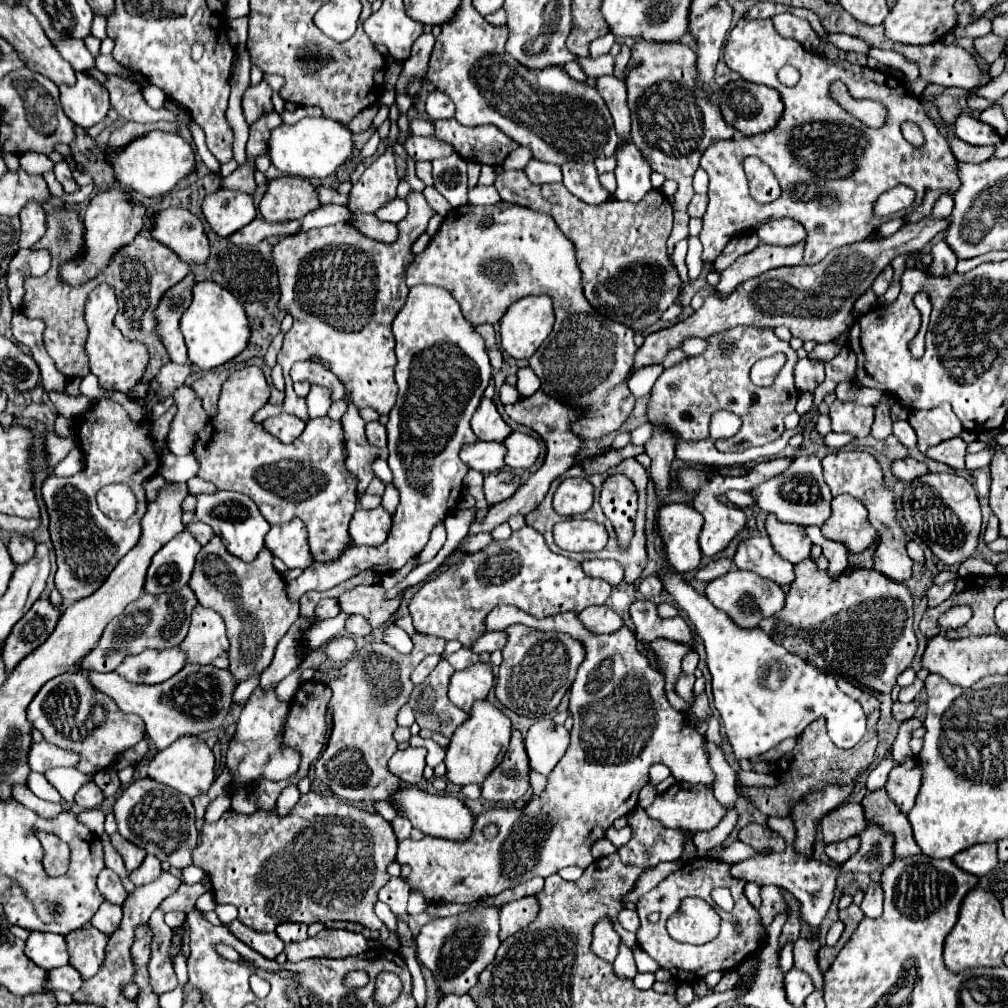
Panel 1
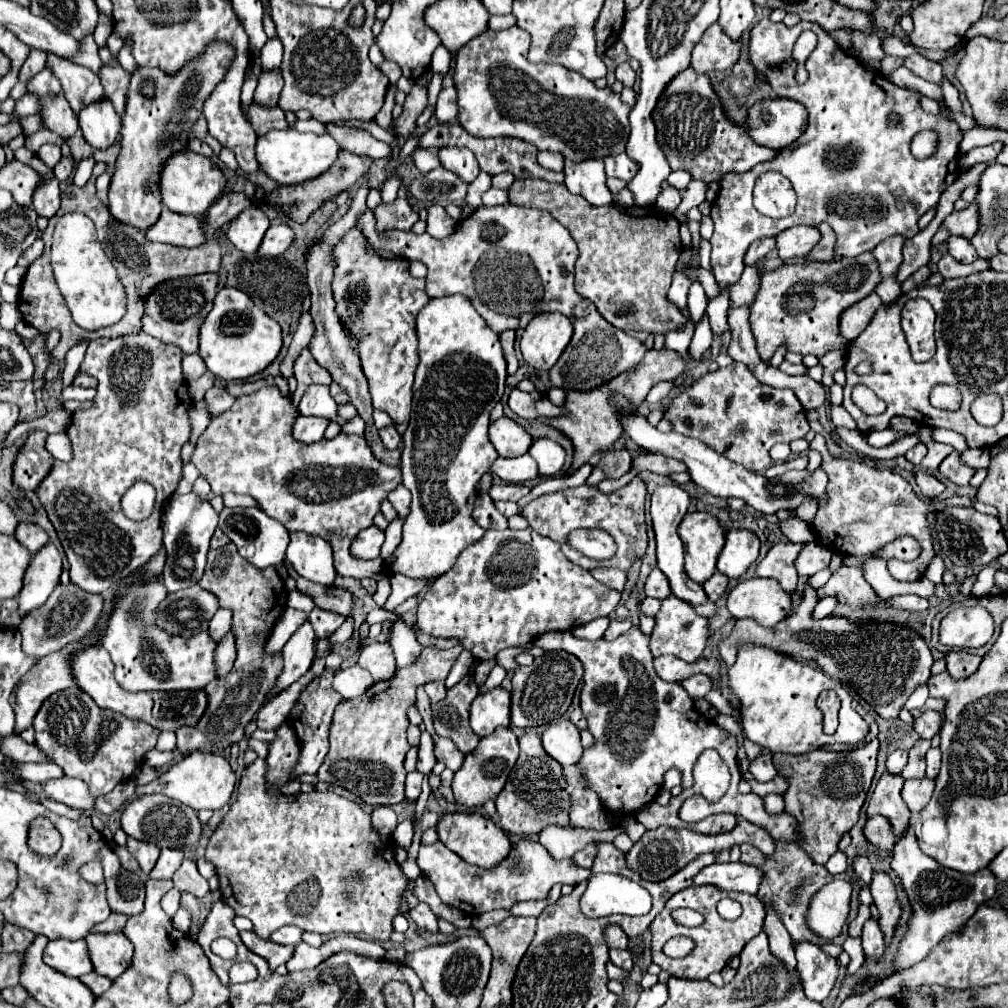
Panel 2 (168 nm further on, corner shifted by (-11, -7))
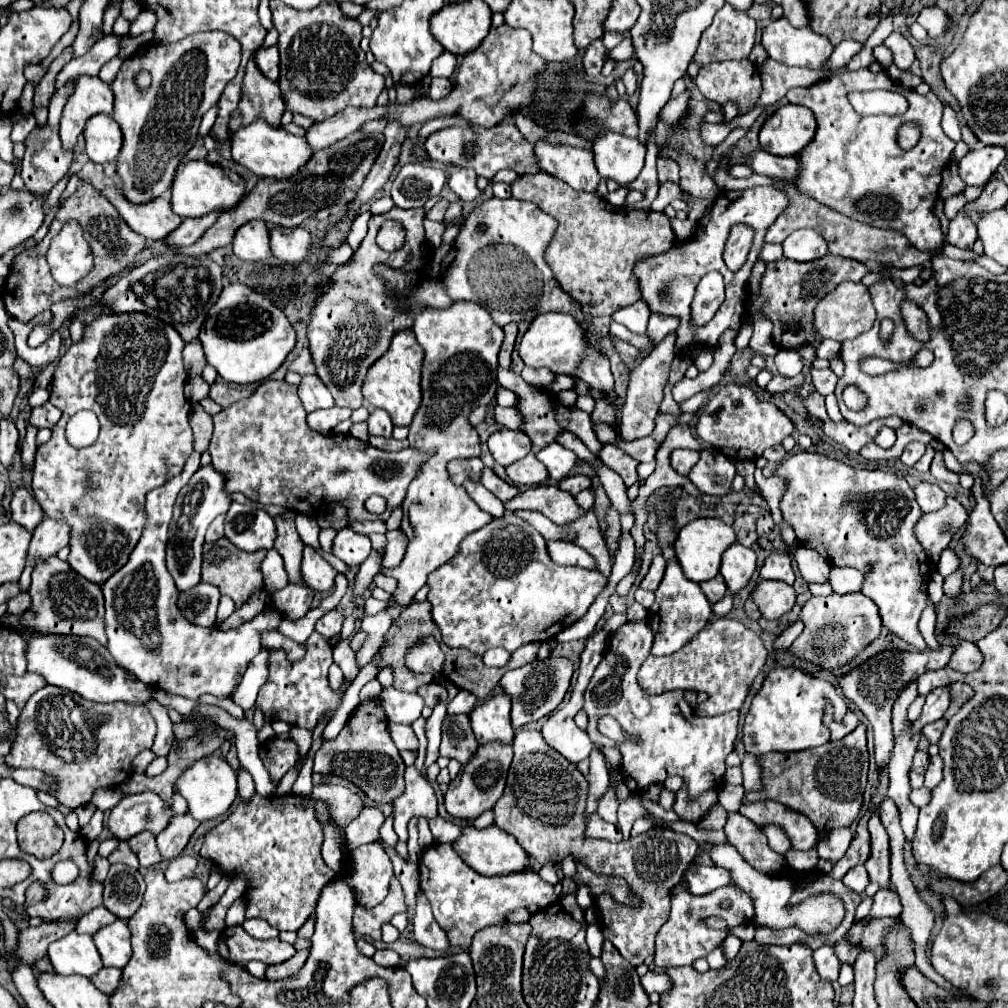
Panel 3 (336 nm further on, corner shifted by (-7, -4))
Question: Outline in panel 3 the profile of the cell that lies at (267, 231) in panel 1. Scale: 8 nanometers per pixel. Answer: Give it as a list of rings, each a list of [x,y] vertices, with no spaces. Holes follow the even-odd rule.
[[[280,227],[270,229],[272,255],[284,263],[298,263],[312,245],[312,235],[302,227],[296,227],[294,231]]]

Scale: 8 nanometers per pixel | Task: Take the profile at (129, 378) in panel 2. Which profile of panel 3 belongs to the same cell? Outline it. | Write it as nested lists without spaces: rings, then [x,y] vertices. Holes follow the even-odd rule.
[[[116,313],[110,317],[102,317],[96,319],[92,325],[86,325],[84,329],[84,339],[76,345],[72,345],[62,359],[56,365],[56,373],[52,379],[52,391],[50,391],[50,403],[56,405],[62,411],[62,419],[52,427],[52,439],[44,445],[38,447],[36,459],[34,459],[34,481],[32,481],[32,489],[34,489],[34,497],[40,503],[42,511],[46,517],[52,519],[64,519],[70,525],[70,555],[68,555],[68,563],[70,567],[82,575],[84,579],[102,585],[110,575],[114,575],[120,567],[124,567],[124,563],[128,561],[132,549],[138,545],[142,531],[146,527],[146,509],[144,509],[144,501],[146,501],[146,493],[162,487],[168,479],[180,475],[180,471],[184,469],[184,463],[188,461],[188,455],[192,453],[192,429],[188,427],[188,415],[190,415],[190,401],[184,397],[184,381],[186,381],[186,369],[182,363],[182,349],[184,349],[184,341],[180,339],[178,331],[174,327],[168,327],[166,323],[160,323],[160,319],[152,319],[148,315],[140,315],[140,313]],[[80,409],[92,409],[98,419],[100,419],[100,437],[94,445],[84,447],[84,449],[74,449],[68,445],[66,435],[64,435],[64,427],[68,423],[68,419],[80,411]]]

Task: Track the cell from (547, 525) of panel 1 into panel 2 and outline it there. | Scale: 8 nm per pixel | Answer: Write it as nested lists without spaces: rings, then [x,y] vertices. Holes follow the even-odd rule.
[[[634,478],[630,484],[626,484],[624,488],[612,494],[602,494],[598,488],[584,484],[578,488],[568,488],[568,490],[538,496],[536,500],[524,506],[524,518],[528,520],[530,528],[534,528],[538,534],[558,542],[562,546],[564,556],[582,568],[584,568],[586,556],[570,548],[566,538],[570,530],[576,530],[576,528],[600,528],[608,532],[618,546],[616,554],[610,560],[604,560],[602,566],[628,570],[634,560],[640,560],[644,556],[646,544],[648,544],[646,522],[644,522],[644,498],[646,498],[646,484],[640,478]]]

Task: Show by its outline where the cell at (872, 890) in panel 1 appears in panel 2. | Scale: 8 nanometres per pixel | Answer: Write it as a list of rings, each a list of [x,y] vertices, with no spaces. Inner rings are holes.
[[[870,918],[864,924],[864,930],[862,930],[862,946],[864,946],[866,960],[878,960],[884,954],[884,938],[882,938],[878,920]]]

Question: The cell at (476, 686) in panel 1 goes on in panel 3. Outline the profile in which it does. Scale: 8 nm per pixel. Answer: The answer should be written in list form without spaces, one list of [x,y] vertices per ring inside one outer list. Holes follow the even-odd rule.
[[[506,693],[490,695],[470,713],[472,729],[480,745],[488,741],[512,743],[514,731],[510,725],[510,697]]]

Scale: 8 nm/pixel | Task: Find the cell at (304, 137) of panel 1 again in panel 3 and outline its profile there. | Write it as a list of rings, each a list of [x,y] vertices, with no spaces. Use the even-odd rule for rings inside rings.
[[[254,121],[248,127],[240,129],[232,137],[232,159],[242,167],[250,169],[258,177],[272,177],[272,179],[288,179],[292,177],[308,159],[312,157],[314,149],[306,141],[306,137],[298,137],[288,133],[282,127],[270,127],[264,121]]]

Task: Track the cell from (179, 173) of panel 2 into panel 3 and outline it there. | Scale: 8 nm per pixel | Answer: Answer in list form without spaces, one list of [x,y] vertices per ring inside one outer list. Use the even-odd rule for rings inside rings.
[[[184,161],[178,165],[174,181],[172,181],[172,211],[186,217],[202,217],[210,211],[226,211],[228,207],[234,207],[244,197],[244,179],[232,171],[224,171],[218,165],[212,165],[208,161]]]

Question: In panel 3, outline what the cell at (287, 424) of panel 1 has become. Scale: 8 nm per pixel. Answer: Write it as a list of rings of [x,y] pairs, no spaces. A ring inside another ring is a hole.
[[[330,407],[330,409],[320,409],[320,411],[312,411],[306,415],[306,423],[312,431],[316,433],[328,433],[332,431],[340,421],[350,419],[352,409],[340,409],[340,407]]]

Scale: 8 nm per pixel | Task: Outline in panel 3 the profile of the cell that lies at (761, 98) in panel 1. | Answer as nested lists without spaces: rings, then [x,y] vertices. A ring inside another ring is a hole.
[[[780,105],[772,113],[758,135],[760,147],[772,155],[798,155],[816,131],[812,111],[802,105]]]

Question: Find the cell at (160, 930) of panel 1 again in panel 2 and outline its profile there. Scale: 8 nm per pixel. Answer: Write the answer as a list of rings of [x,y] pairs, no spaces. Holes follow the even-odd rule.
[[[172,888],[172,890],[168,890],[168,892],[164,894],[164,898],[162,898],[162,910],[172,918],[172,916],[176,914],[178,906],[180,906],[180,890]]]

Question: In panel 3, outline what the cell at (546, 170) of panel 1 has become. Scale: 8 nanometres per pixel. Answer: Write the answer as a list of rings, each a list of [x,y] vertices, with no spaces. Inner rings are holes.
[[[458,123],[432,133],[424,141],[424,149],[432,161],[440,161],[442,165],[470,167],[476,171],[476,175],[488,179],[492,179],[492,175],[500,169],[514,169],[518,175],[540,171],[540,161],[532,151],[534,147],[524,139],[514,123],[500,123],[500,127],[492,127],[488,131],[484,131],[484,127],[468,127],[468,123]]]

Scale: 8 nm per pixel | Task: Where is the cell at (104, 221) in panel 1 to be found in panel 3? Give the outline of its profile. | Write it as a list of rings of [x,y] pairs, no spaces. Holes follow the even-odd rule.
[[[222,31],[194,33],[172,45],[146,43],[120,67],[112,91],[114,111],[124,143],[116,159],[122,195],[132,205],[144,205],[170,189],[174,171],[198,137],[202,115],[216,105],[226,83],[240,65],[240,43]],[[140,69],[152,73],[152,87],[138,91],[134,77]]]

